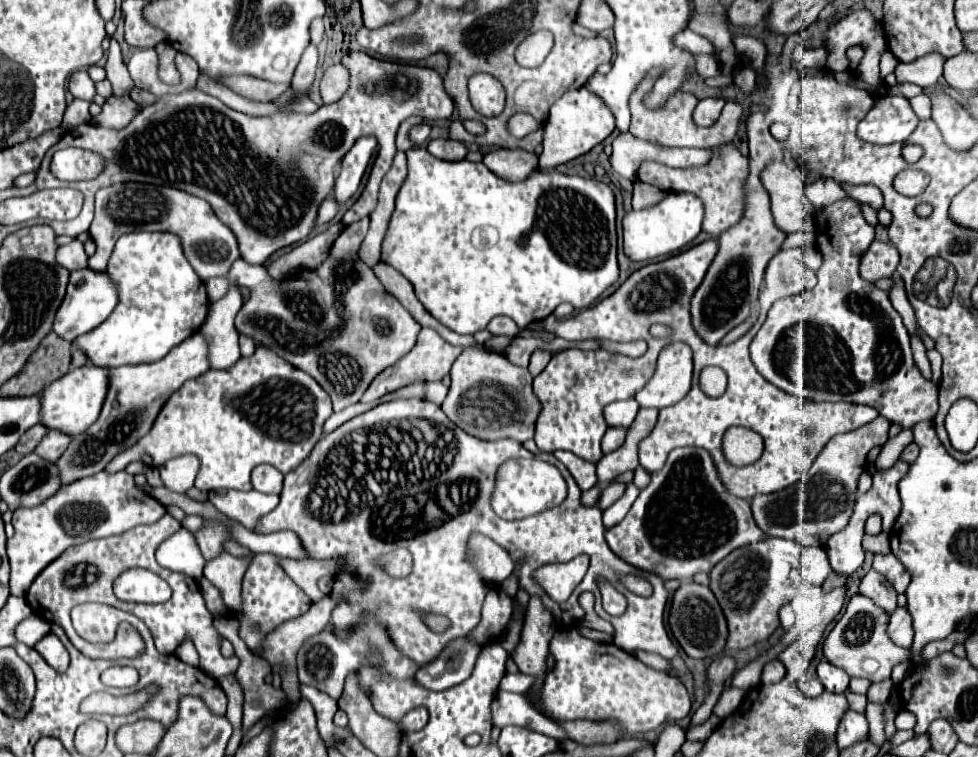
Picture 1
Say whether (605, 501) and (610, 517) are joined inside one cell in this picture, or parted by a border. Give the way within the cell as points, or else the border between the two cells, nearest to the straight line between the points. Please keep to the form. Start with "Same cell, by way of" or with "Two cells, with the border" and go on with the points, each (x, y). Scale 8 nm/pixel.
Two cells, with the border (603, 510), (606, 510), (607, 508), (612, 506), (618, 499), (620, 499), (621, 494), (625, 493), (625, 488), (627, 488), (627, 485)

